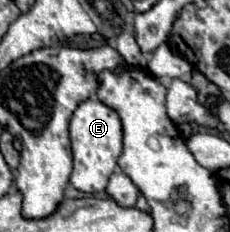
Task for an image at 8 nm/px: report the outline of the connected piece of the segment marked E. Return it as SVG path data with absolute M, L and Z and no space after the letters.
M88 99L78 105L70 119L70 139L72 139L72 155L74 169L70 175L70 183L84 193L100 193L106 189L110 175L118 165L118 157L122 151L122 127L120 115L112 111L112 107L104 107L100 99Z

